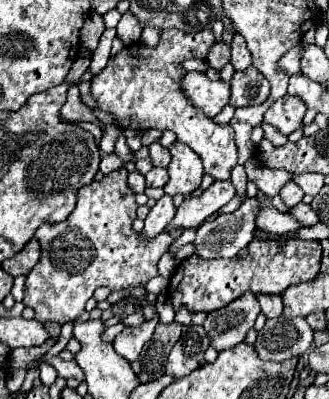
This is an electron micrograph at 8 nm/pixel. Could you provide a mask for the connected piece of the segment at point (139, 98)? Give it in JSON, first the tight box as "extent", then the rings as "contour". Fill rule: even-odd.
{"extent":[91,30,237,180],"contour":[[[163,30],[157,48],[147,48],[141,42],[125,46],[117,56],[109,58],[109,64],[91,78],[91,96],[97,108],[111,114],[115,124],[135,132],[149,128],[173,130],[177,140],[187,144],[203,160],[205,174],[213,180],[227,180],[237,166],[237,148],[233,140],[231,124],[215,124],[201,110],[197,110],[189,98],[181,92],[181,78],[185,70],[179,66],[185,58],[205,58],[213,46],[213,32],[201,30],[187,34],[183,30]]]}

